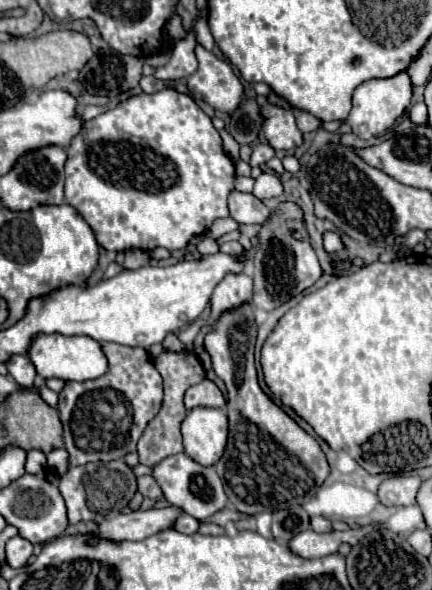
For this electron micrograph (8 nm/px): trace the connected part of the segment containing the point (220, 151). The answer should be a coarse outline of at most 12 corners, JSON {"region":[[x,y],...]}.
{"region":[[174,89],[84,121],[66,203],[106,251],[184,249],[234,163]]}

